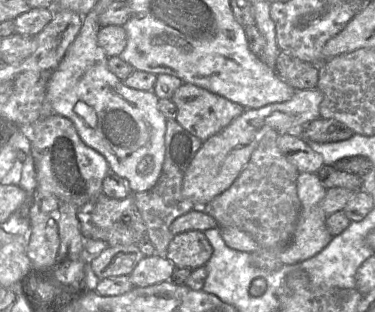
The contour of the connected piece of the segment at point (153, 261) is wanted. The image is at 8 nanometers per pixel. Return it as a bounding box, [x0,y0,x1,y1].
[129,255,175,287]

